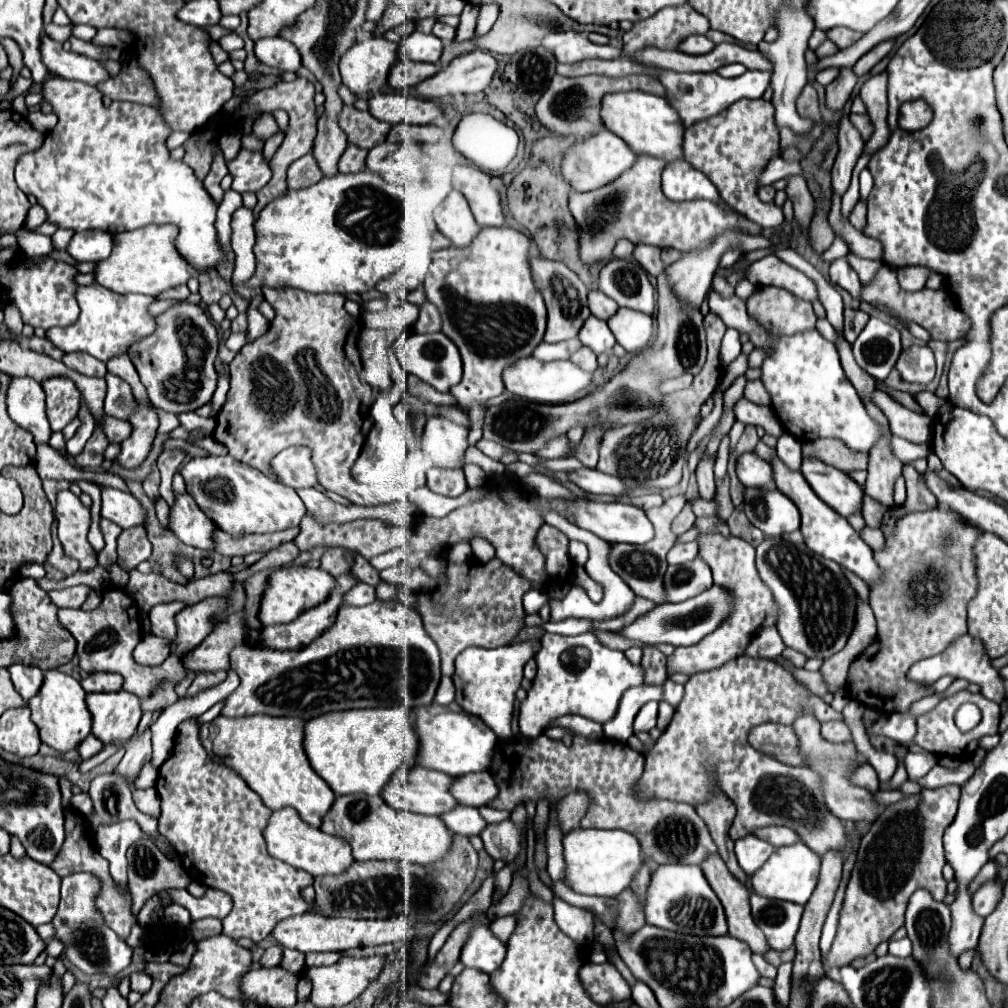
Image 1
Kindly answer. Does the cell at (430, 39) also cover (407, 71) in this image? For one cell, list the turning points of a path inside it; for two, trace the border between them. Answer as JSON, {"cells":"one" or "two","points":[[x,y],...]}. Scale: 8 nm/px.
{"cells":"two","points":[[398,60],[405,61],[407,59],[410,59],[414,62],[439,63]]}

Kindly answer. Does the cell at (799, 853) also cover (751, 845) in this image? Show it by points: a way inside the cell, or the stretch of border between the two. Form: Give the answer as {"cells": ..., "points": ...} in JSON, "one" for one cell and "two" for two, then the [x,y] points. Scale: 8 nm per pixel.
{"cells":"two","points":[[749,877],[764,865],[764,862],[774,853],[775,849]]}

